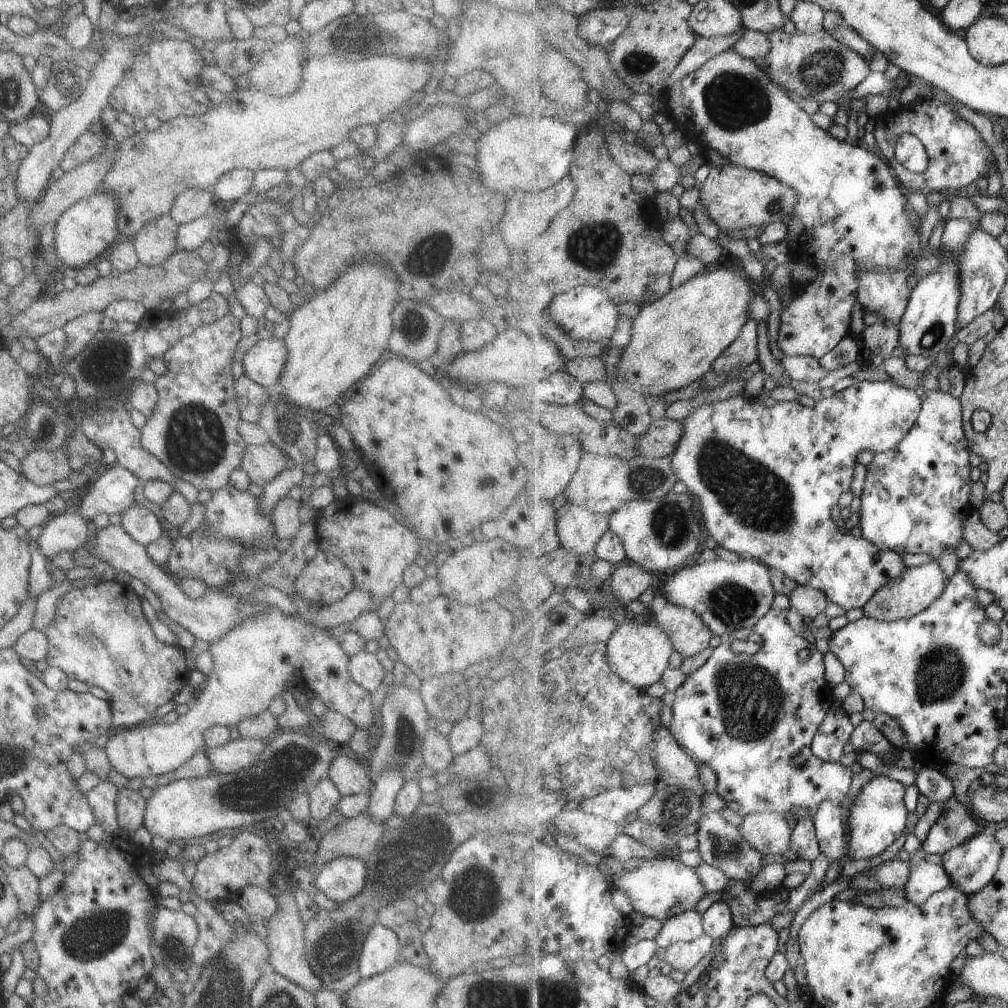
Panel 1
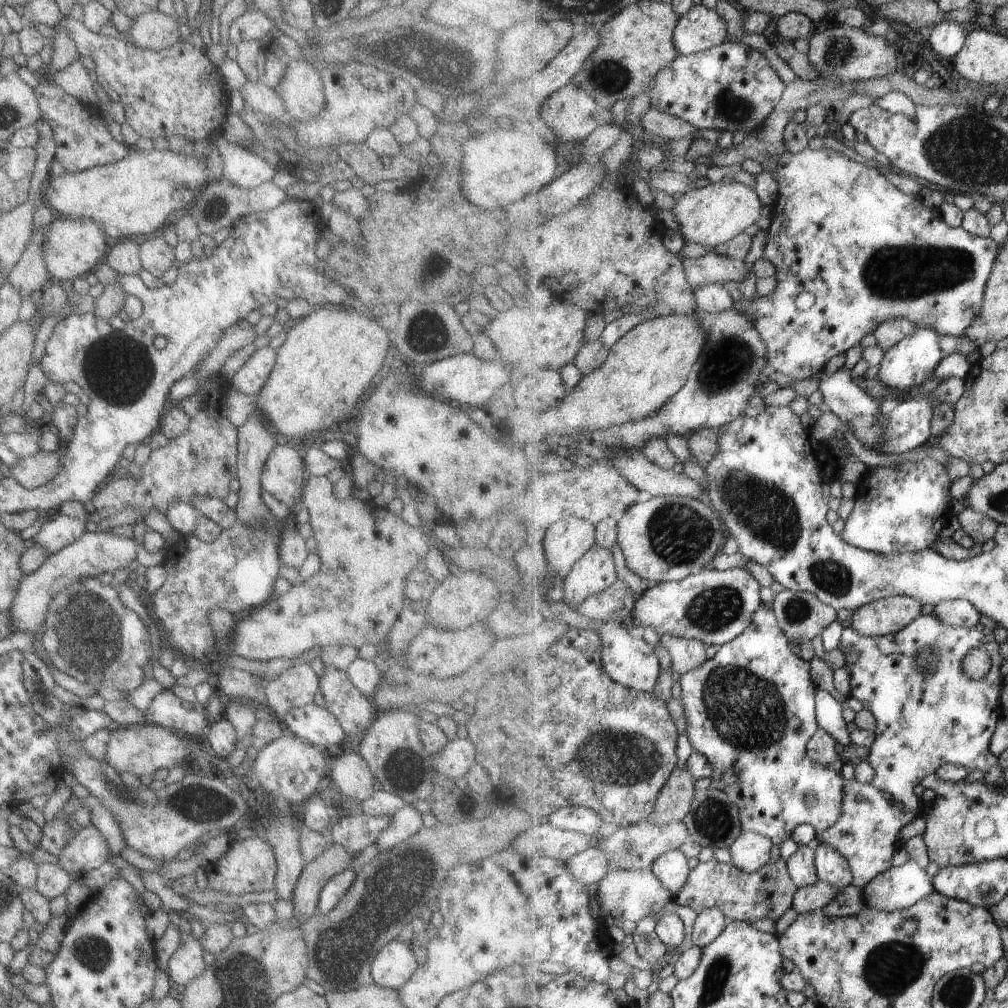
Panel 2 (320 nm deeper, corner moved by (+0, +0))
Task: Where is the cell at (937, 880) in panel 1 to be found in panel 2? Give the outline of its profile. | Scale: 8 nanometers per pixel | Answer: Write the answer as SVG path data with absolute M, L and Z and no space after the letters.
M909 860L869 882L864 888L864 898L868 907L893 913L917 905L933 891L935 887L931 876L915 861Z

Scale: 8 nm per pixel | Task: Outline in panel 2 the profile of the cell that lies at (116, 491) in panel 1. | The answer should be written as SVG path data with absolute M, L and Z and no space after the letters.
M57 515L53 520L43 522L39 532L33 536L33 543L39 544L47 555L57 552L59 548L71 544L81 537L85 529L86 520L71 516Z

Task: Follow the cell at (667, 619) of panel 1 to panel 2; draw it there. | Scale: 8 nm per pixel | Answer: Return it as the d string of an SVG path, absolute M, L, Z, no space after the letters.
M663 635L660 639L661 649L667 649L671 655L672 670L680 675L697 670L709 660L704 642L675 635Z

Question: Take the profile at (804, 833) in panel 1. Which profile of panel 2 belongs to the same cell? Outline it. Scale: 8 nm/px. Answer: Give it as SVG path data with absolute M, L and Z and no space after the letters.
M800 845L786 863L789 874L799 889L819 882L820 878L816 871L816 850L813 848Z

